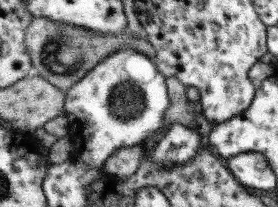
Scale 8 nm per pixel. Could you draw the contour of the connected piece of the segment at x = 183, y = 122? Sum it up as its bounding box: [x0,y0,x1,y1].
[165,79,197,127]

